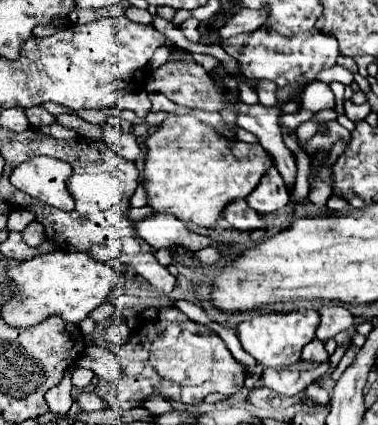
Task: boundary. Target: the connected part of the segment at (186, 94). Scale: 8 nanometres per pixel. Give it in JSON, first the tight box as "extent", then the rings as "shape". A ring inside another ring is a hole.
{"extent":[145,54,225,110],"shape":[[[173,54],[167,58],[165,64],[159,68],[147,70],[145,76],[145,90],[147,92],[161,92],[165,94],[171,102],[181,104],[181,106],[193,106],[193,108],[203,108],[203,110],[221,110],[225,104],[225,94],[223,90],[209,78],[207,70],[193,60],[191,54]]]}

